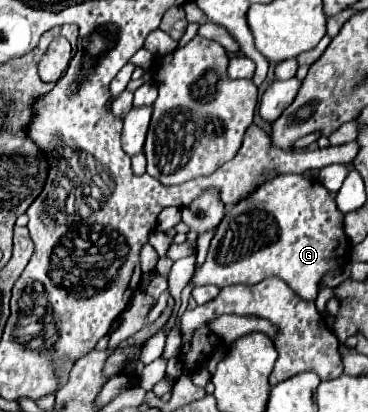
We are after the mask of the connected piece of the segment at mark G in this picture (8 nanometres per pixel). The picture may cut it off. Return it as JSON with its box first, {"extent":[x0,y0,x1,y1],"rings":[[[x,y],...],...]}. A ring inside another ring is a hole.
{"extent":[192,175,350,301],"rings":[[[286,175],[276,177],[268,183],[264,183],[258,191],[254,191],[250,197],[242,199],[238,205],[232,205],[226,217],[222,219],[222,225],[216,229],[206,261],[194,271],[192,275],[192,287],[198,285],[234,285],[234,283],[246,283],[254,285],[266,277],[278,277],[290,285],[290,289],[306,301],[314,301],[318,295],[320,281],[332,271],[340,269],[350,261],[350,241],[344,231],[344,215],[336,207],[336,193],[328,191],[320,181],[316,179],[304,179],[302,175]]]}

